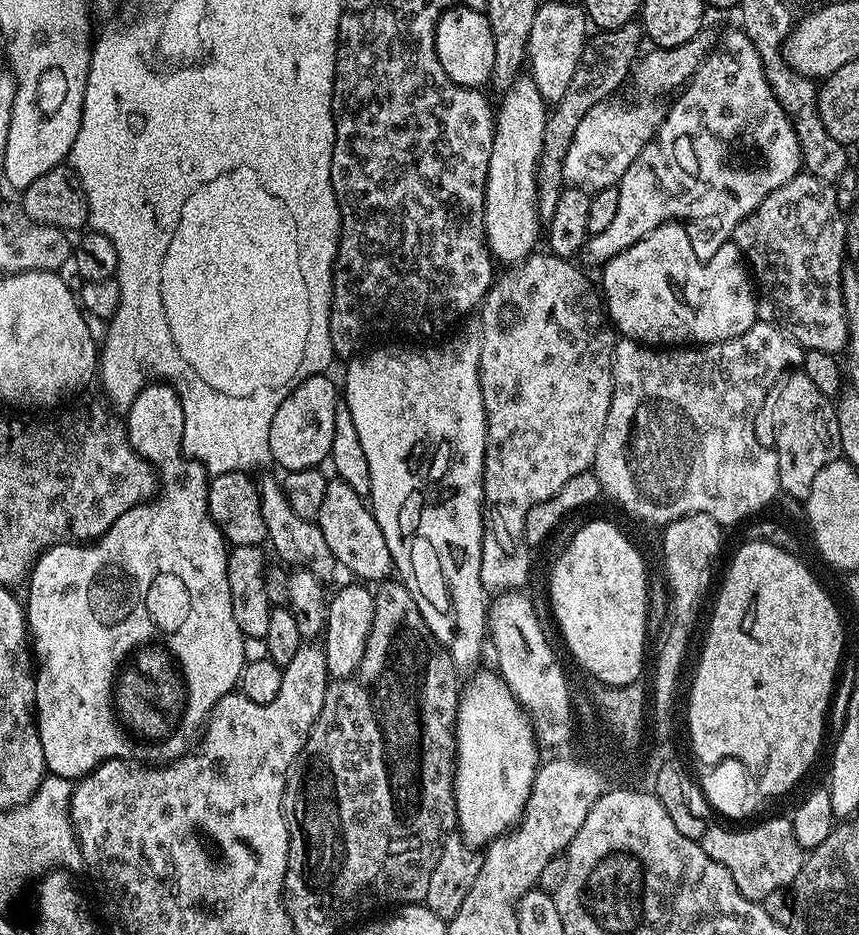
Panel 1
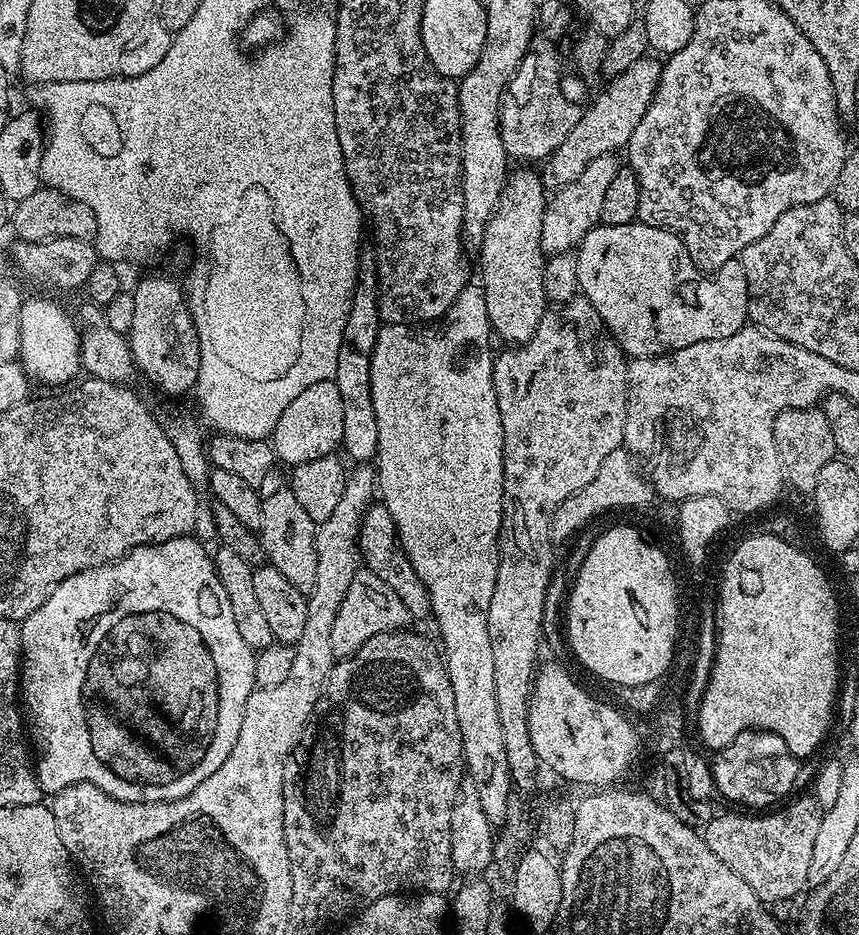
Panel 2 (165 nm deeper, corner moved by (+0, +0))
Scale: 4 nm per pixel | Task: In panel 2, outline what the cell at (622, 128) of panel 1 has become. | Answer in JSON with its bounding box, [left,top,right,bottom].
[542,154,622,256]

